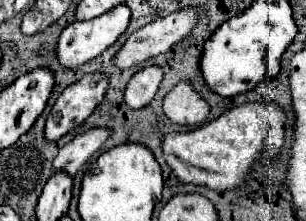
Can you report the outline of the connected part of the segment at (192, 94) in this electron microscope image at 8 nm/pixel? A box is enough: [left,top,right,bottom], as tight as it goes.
[164,80,210,126]

